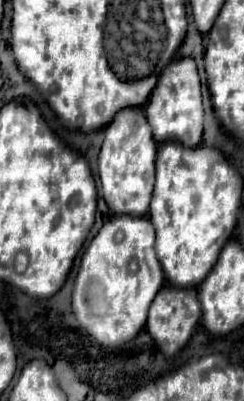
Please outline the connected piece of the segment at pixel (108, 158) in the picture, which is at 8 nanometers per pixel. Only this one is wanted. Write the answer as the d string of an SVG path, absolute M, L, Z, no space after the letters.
M139 107L121 109L111 125L105 127L105 141L98 156L99 178L103 185L103 199L111 215L145 217L155 183L155 159L157 143L151 137L151 127Z

